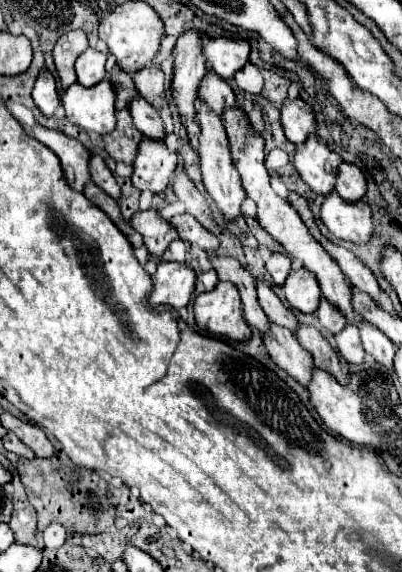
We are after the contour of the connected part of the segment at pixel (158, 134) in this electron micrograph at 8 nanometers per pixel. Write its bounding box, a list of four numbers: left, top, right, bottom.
[129,97,167,141]

